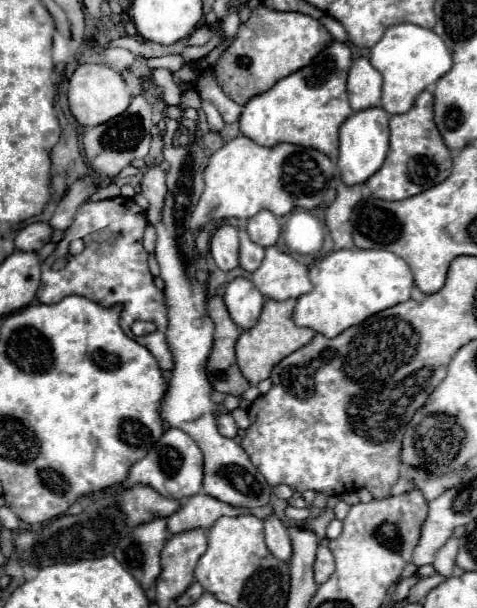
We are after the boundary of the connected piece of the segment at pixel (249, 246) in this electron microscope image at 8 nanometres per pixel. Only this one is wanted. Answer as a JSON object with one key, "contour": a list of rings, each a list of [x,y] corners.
{"contour":[[[239,227],[239,241],[241,241],[241,247],[239,247],[241,267],[243,267],[247,273],[257,271],[257,267],[261,265],[261,259],[265,257],[265,249],[249,239],[245,227]]]}

